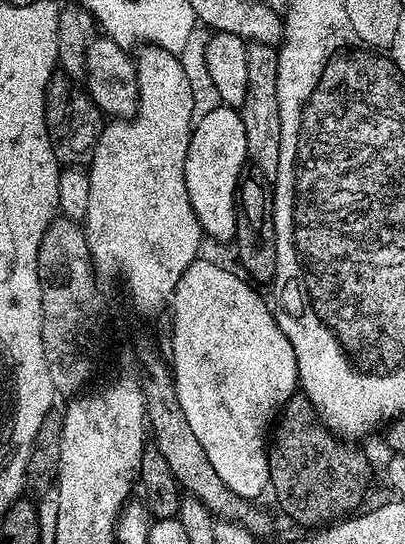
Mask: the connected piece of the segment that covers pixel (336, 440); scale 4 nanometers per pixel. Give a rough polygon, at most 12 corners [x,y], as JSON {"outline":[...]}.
{"outline":[[301,392],[268,438],[269,489],[292,521],[353,515],[365,452]]}

